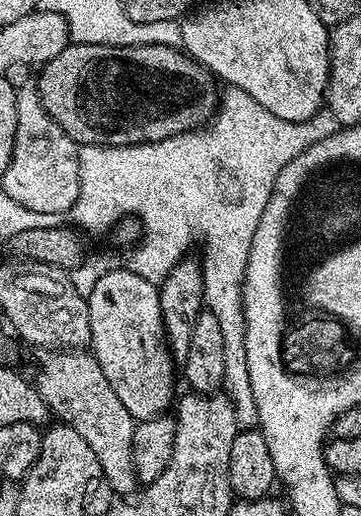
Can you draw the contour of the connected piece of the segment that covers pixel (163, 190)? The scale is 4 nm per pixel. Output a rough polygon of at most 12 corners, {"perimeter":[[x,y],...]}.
{"perimeter":[[247,91],[200,129],[82,145],[68,220],[136,219],[160,283],[196,241],[223,391],[257,423],[241,302],[279,171],[335,135]]}

